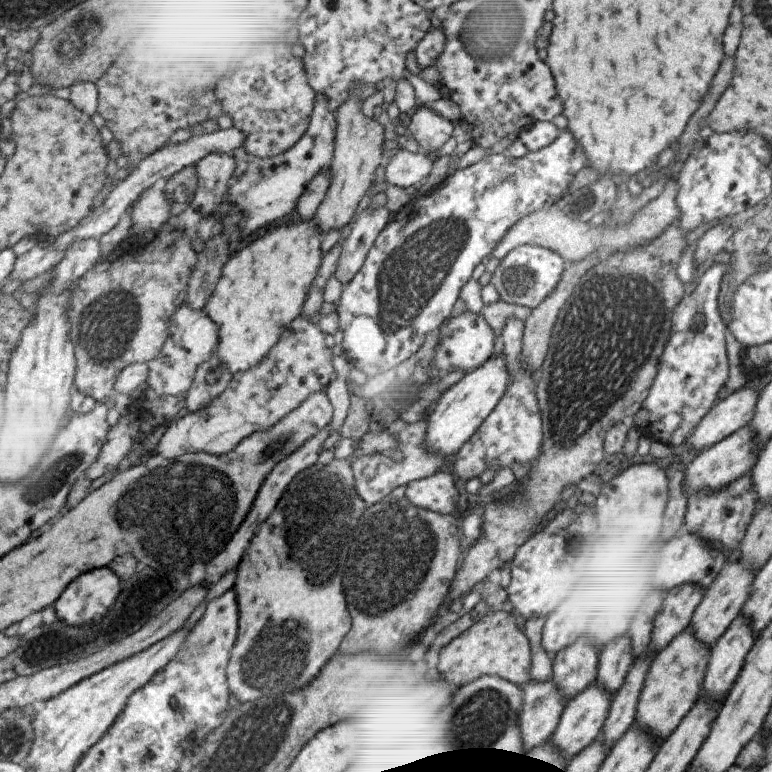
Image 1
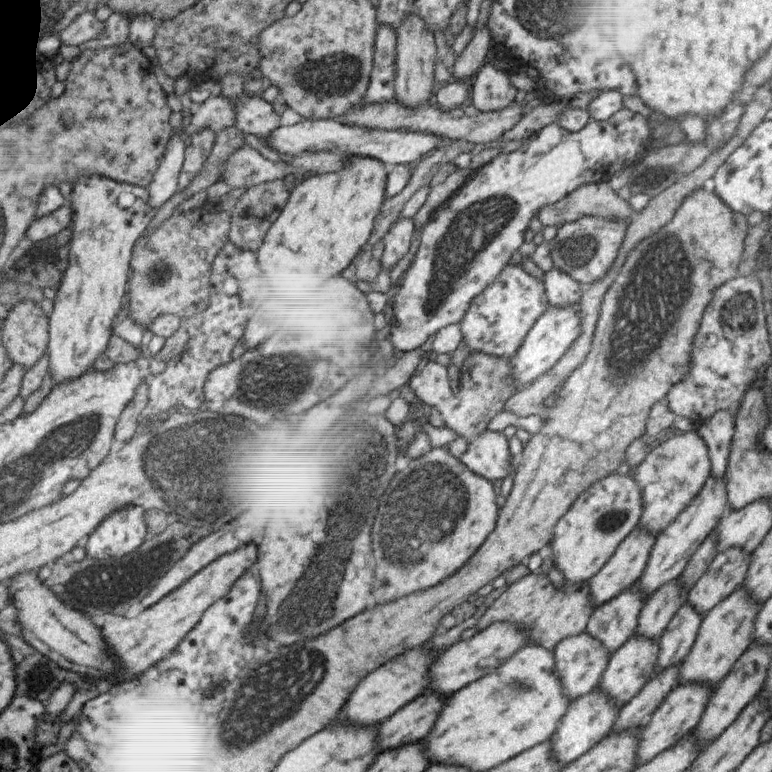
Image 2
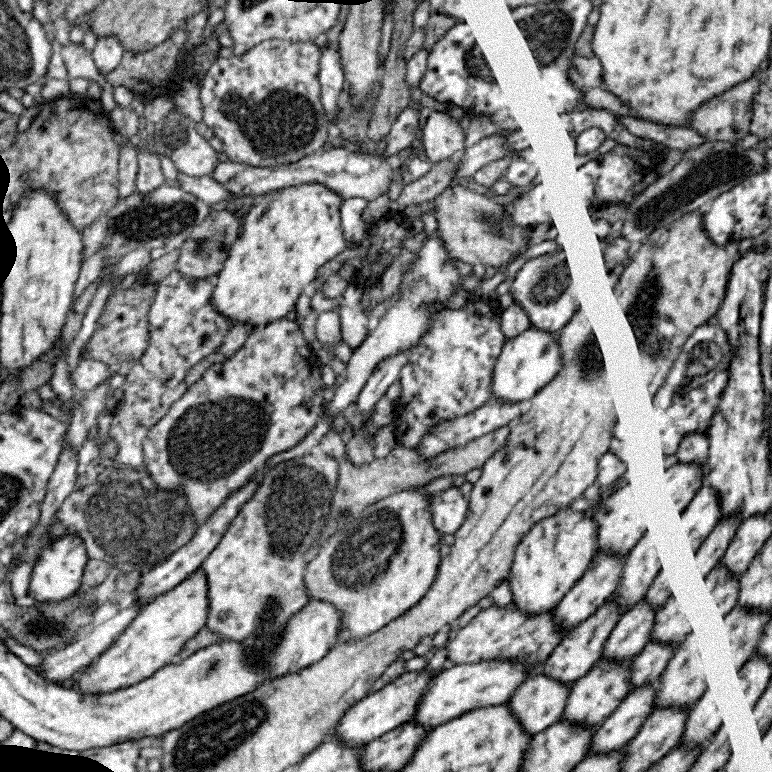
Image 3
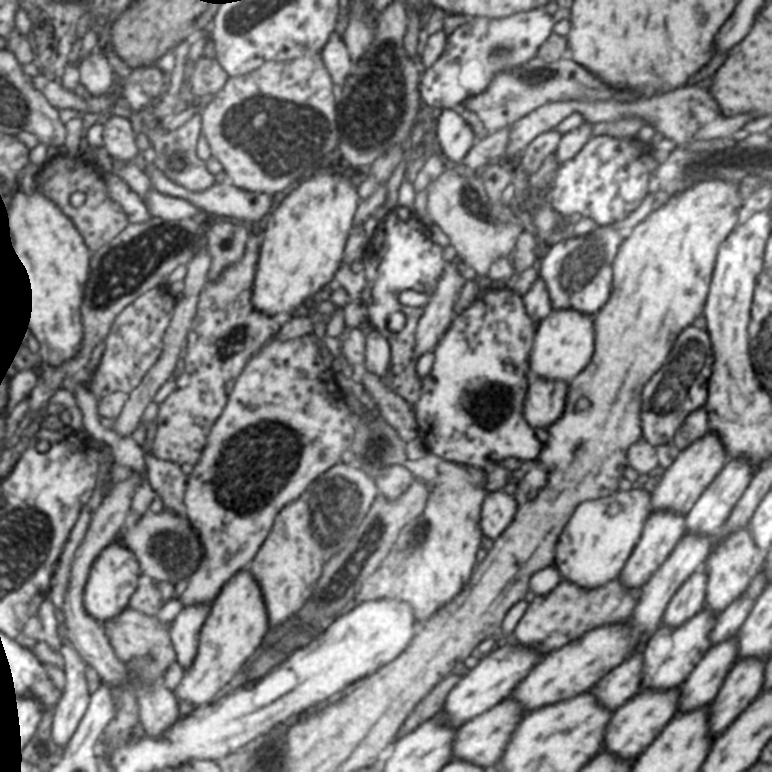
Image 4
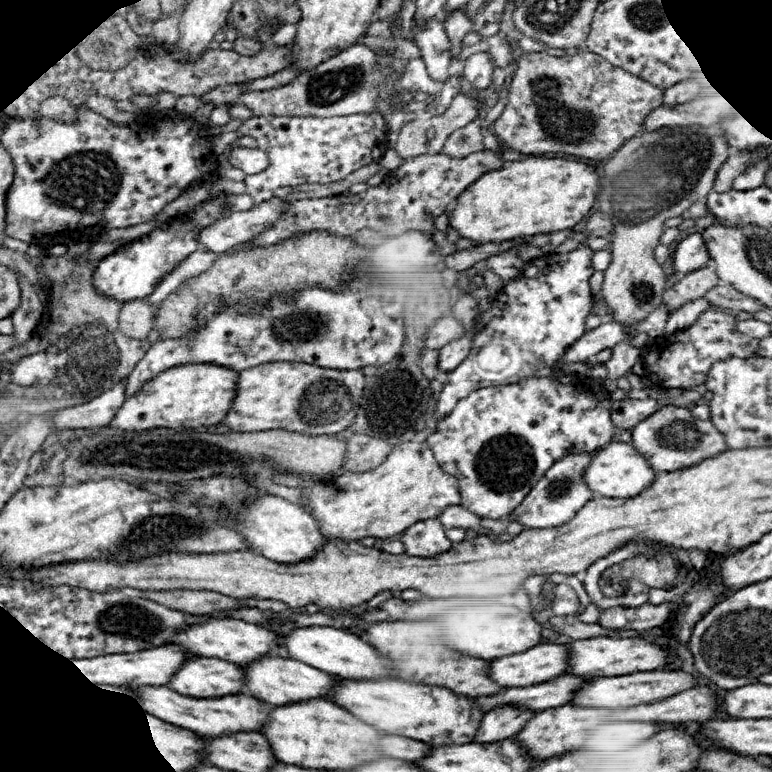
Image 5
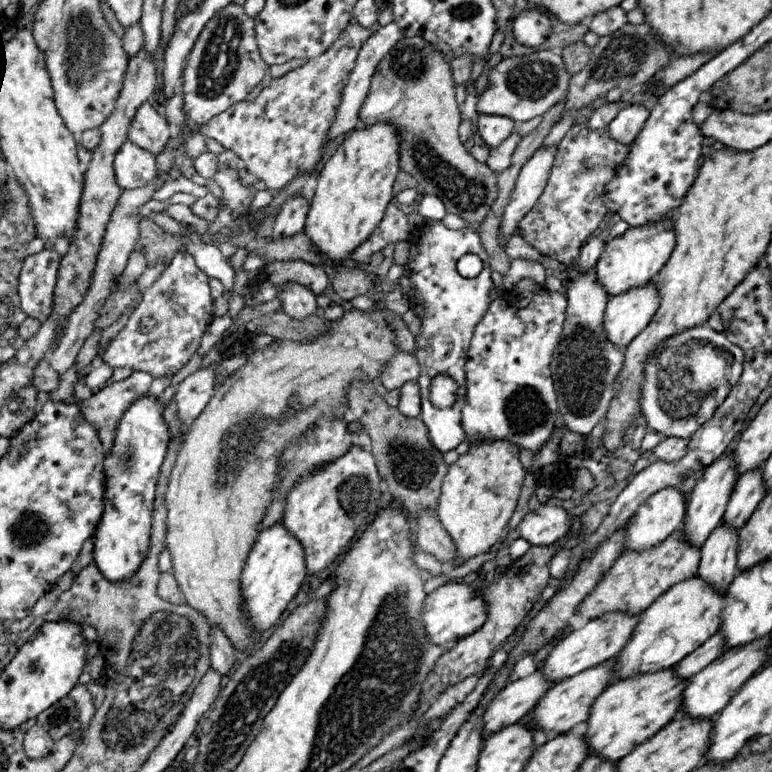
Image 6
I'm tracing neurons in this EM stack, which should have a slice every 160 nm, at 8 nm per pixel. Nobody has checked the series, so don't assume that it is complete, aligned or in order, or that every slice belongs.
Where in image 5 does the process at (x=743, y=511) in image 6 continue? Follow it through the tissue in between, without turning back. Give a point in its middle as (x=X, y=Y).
(x=559, y=690)

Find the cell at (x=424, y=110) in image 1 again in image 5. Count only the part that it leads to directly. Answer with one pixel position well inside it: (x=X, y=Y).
(x=690, y=254)

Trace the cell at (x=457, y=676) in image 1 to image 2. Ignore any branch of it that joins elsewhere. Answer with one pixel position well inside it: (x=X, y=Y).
(x=547, y=614)

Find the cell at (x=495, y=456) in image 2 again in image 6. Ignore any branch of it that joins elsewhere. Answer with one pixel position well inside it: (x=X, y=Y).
(x=546, y=525)

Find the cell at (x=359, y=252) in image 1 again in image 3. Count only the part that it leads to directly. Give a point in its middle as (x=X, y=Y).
(x=353, y=321)

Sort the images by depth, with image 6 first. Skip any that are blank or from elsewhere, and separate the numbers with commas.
6, 5, 4, 3, 2, 1

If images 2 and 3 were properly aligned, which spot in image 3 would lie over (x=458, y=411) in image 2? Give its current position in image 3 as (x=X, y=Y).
(x=405, y=462)

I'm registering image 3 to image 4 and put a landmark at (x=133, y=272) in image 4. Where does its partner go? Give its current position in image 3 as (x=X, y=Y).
(x=114, y=240)

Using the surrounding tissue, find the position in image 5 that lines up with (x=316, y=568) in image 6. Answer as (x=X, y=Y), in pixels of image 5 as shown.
(x=251, y=417)

